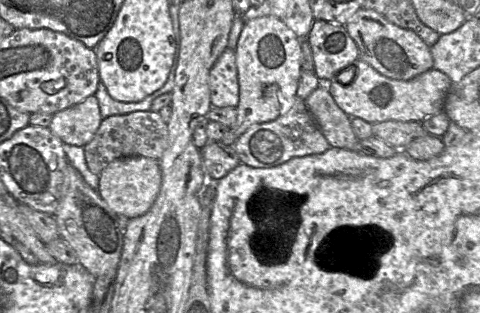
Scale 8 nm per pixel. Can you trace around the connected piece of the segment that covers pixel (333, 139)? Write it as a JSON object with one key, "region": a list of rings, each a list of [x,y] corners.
{"region":[[[325,84],[315,89],[305,104],[331,147],[358,151],[351,118],[336,104]]]}

